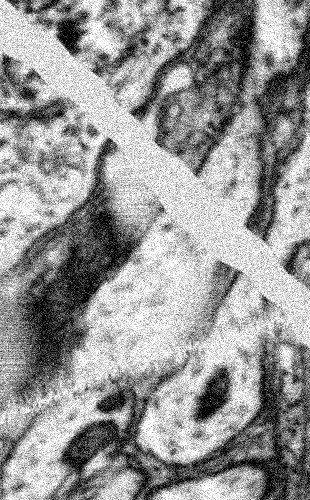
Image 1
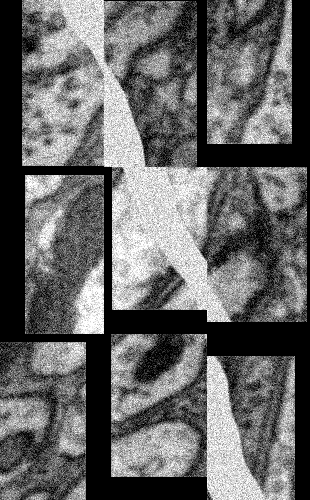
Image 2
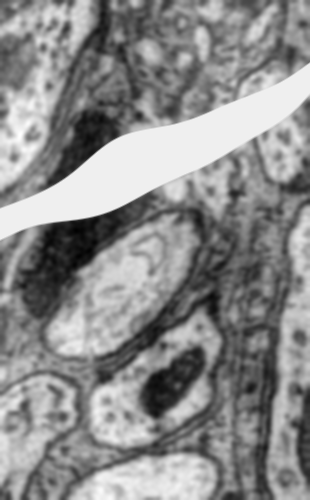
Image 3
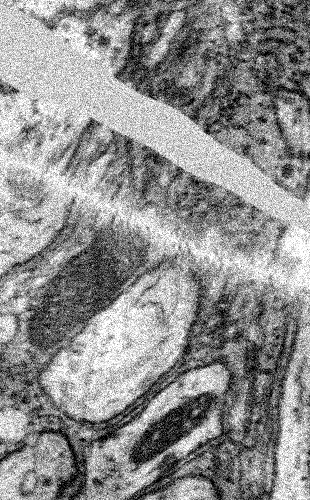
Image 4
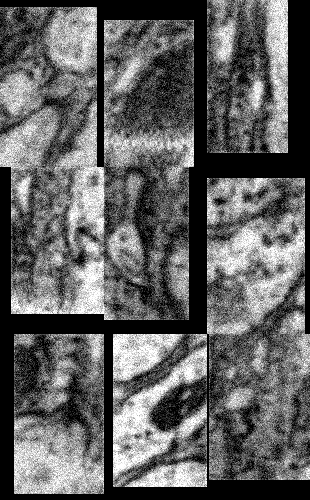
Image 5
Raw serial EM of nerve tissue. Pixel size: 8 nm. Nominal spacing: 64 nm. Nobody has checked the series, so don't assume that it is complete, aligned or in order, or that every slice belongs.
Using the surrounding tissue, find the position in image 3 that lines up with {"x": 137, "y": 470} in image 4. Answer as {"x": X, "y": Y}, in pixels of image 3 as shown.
{"x": 136, "y": 425}

